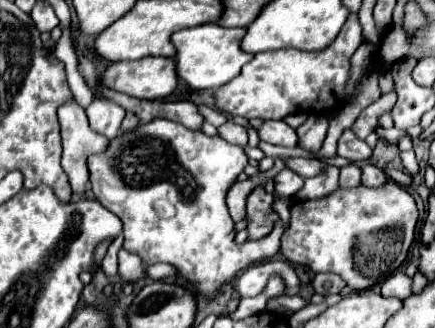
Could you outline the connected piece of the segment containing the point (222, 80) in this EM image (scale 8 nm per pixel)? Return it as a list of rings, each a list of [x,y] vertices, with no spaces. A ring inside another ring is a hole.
[[[205,23],[199,27],[177,31],[171,41],[177,47],[177,73],[193,89],[217,89],[239,75],[241,67],[253,59],[251,53],[241,51],[241,39],[245,37],[245,27],[221,27],[219,23]]]

